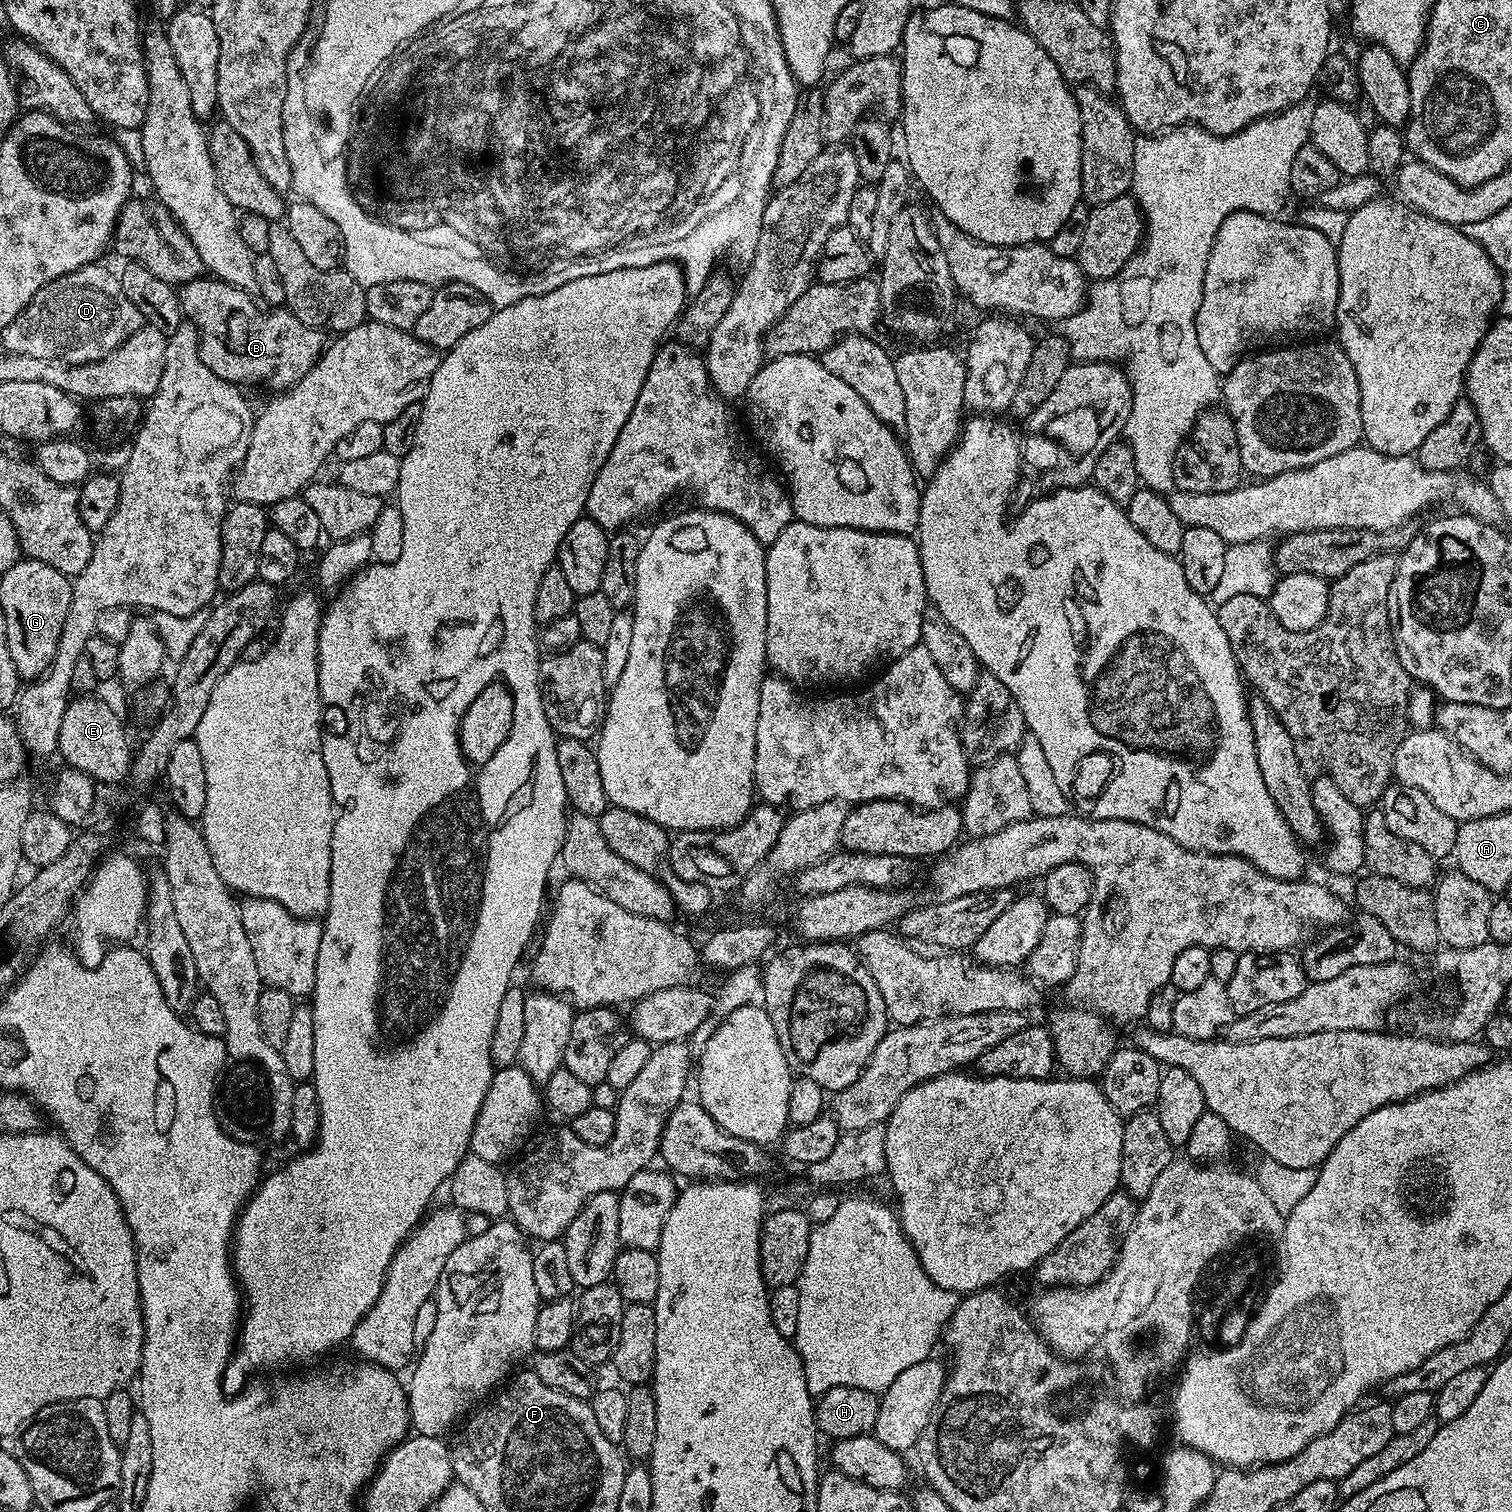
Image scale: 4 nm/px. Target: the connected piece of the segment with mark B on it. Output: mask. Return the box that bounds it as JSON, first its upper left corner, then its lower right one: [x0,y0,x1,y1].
[178,278,326,390]

